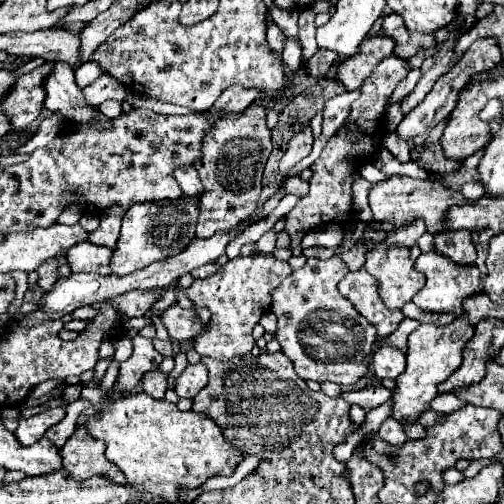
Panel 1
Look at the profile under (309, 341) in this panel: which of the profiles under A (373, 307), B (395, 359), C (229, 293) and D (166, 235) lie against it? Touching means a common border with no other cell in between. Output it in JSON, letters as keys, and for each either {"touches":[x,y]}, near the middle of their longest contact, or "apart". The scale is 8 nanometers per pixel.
{"A":{"touches":[354,306]},"B":{"touches":[370,359]},"C":{"touches":[278,286]},"D":"apart"}

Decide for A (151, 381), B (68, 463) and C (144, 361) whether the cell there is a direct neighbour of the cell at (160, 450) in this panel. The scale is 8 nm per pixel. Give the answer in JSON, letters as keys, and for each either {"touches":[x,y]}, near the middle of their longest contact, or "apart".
{"A":{"touches":[152,396]},"B":{"touches":[105,453]},"C":{"touches":[120,392]}}

